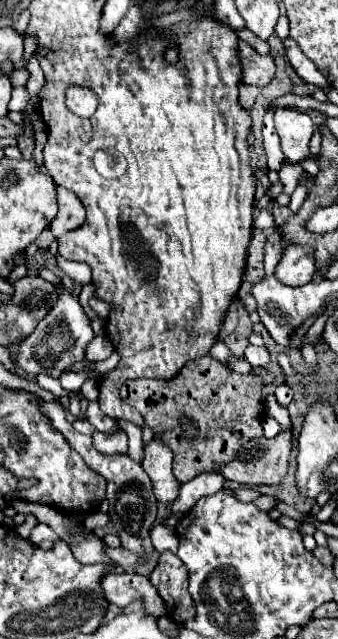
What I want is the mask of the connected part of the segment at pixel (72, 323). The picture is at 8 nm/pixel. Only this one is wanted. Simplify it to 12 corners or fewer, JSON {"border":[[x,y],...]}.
{"border":[[66,284],[18,346],[28,374],[58,378],[84,360],[90,316]]}

